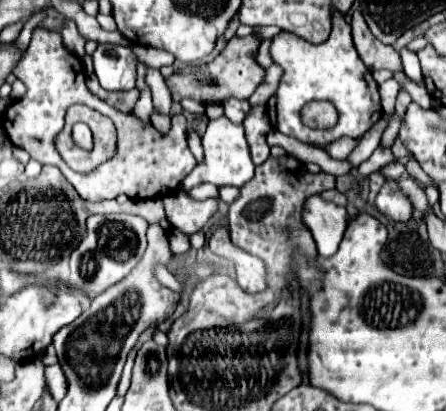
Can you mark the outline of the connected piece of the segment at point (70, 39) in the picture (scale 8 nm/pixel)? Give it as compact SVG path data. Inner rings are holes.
M67 21L67 25L61 31L61 37L63 37L63 43L67 45L67 49L73 51L77 57L85 55L85 49L83 49L85 39L79 35L79 31L77 31L77 27L75 27L73 21Z

